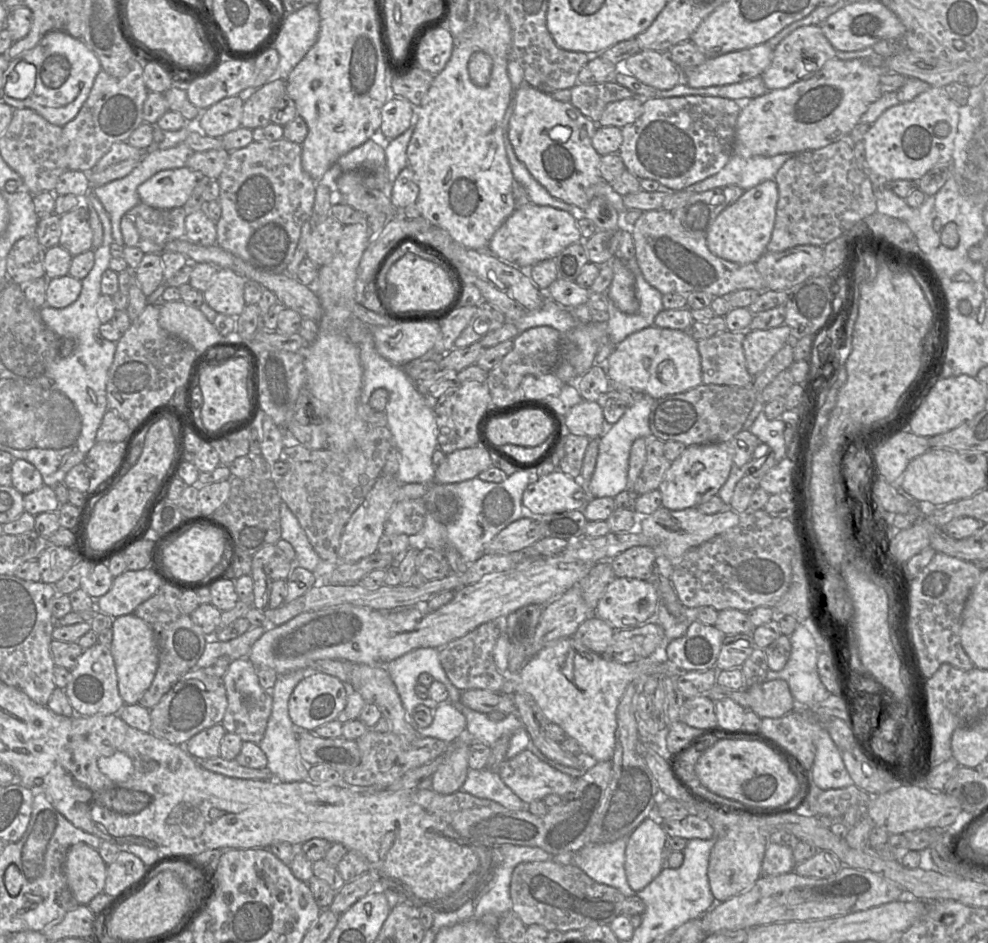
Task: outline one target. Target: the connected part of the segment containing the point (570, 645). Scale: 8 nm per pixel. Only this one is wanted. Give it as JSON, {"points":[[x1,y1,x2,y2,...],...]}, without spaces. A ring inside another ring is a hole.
{"points":[[660,602,655,618,665,633,665,639,658,650,647,658,618,663,605,659,584,646,575,637,558,639,548,643,534,657,529,659,519,673,506,674,500,693,529,693,547,720,559,725,568,737,574,738,597,762,611,760,615,749,617,729,617,707,632,682,641,682,649,676,680,676,687,672,671,662,665,651,670,641,682,637,688,627,696,621,697,608,684,606,684,616,675,617]]}

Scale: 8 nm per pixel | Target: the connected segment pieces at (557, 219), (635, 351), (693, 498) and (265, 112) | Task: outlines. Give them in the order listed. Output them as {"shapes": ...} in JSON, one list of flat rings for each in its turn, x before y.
{"shapes":[[[526,203,518,205,491,238,487,251,501,261,520,267,533,266,547,259,555,259,568,246,583,241,577,215,551,206]],[[655,325,635,332,614,345,605,369,613,391,632,389,648,394,655,400,686,392,702,384,697,341,688,331,659,328]],[[727,443,698,444,688,446,666,471,658,490,662,496,662,506,669,510,683,510,697,507,718,494,726,483,733,458]],[[272,78,244,96,241,126,254,130,271,123,271,115,278,101,286,95,286,82]]]}

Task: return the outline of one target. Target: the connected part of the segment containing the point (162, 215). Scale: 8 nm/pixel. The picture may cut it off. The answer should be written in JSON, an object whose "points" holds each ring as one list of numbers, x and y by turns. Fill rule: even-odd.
{"points":[[138,203,121,219,121,232,125,246,139,248,144,254,159,253,165,250,167,243,185,237,185,219,188,211,185,207,160,209]]}

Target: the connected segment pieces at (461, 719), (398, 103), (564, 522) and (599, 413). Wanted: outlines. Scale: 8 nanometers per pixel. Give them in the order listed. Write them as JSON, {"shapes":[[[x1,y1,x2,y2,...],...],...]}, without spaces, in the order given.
{"shapes":[[[449,701,438,703,433,710,433,722,427,728,420,728,417,724,412,727,422,737,443,740,447,744,453,742,466,728,465,716]],[[390,98,381,110,381,134,387,140,393,140,403,134,411,126,414,108,404,98]],[[582,510,552,514,525,512,524,517,529,517,540,524,543,538,554,537,565,540,584,536,584,528,588,522]],[[581,401,562,416,567,433,581,434,588,438,600,438,608,425,603,416,602,402]]]}

